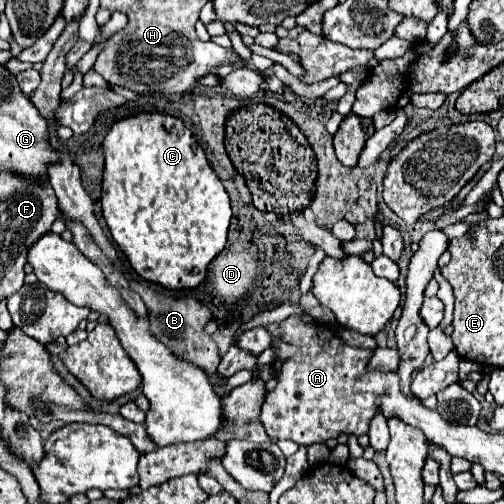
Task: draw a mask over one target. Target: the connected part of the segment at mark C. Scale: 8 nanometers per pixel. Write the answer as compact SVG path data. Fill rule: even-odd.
M140 113L128 119L122 119L118 123L114 123L104 139L104 157L106 157L106 167L104 167L104 183L102 183L102 215L106 219L106 225L110 229L112 239L118 243L118 247L124 251L130 267L144 279L150 283L158 283L164 289L170 291L178 291L178 289L194 289L200 283L206 281L206 273L208 273L208 265L212 263L212 259L226 247L226 233L228 233L228 225L230 225L230 199L228 193L224 189L224 185L220 183L218 175L214 173L214 169L210 167L202 147L196 143L196 137L192 135L190 129L184 127L182 121L170 117L170 115L160 115L160 113Z

